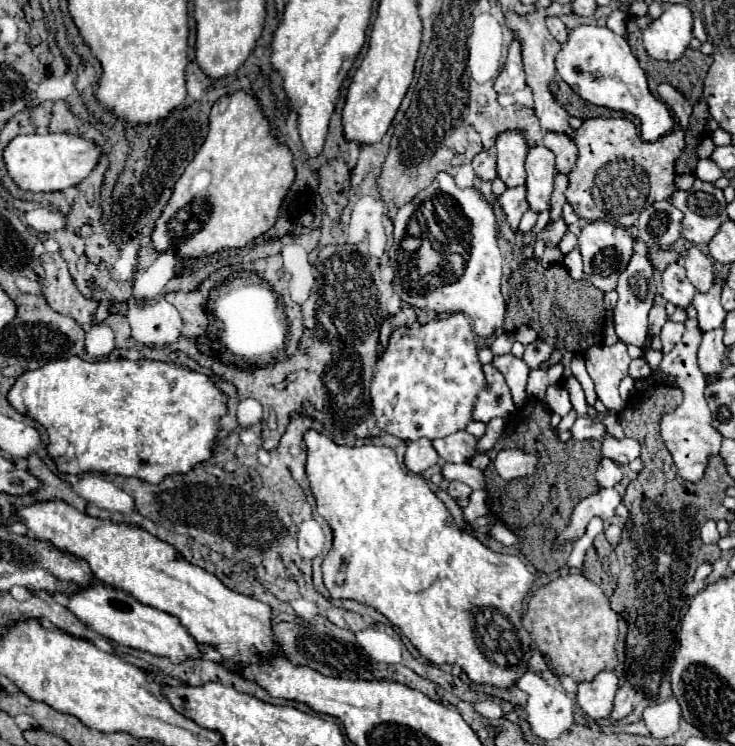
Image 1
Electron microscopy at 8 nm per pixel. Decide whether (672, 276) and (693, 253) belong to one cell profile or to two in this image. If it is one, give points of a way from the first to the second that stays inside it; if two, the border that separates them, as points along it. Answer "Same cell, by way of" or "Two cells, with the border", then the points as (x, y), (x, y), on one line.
Two cells, with the border (681, 260), (684, 265), (688, 280), (690, 280), (690, 282), (692, 282), (692, 284), (696, 287), (697, 293)

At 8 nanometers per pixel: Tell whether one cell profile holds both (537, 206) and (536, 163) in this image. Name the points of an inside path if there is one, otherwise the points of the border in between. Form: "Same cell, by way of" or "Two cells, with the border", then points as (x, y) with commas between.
Same cell, by way of (533, 193)

